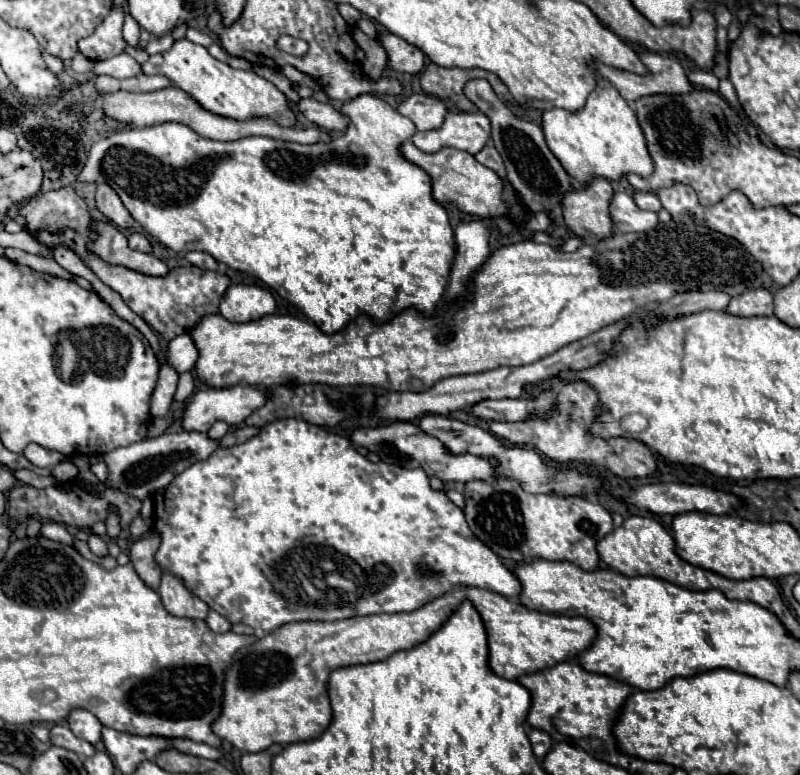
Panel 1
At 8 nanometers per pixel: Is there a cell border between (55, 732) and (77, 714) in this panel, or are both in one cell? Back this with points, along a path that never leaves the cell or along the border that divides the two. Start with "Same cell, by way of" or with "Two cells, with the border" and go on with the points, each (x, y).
Two cells, with the border (66, 721), (72, 733), (76, 734), (76, 737), (98, 747)

